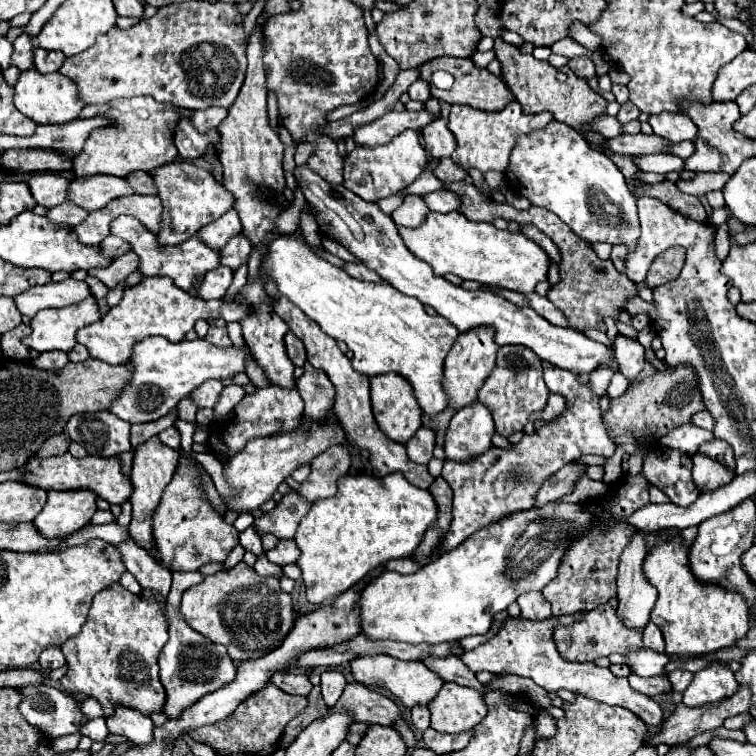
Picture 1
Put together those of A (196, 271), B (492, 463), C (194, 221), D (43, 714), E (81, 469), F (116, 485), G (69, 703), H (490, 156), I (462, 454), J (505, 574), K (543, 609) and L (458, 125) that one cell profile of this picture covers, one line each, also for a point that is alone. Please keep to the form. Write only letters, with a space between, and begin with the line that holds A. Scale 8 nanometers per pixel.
A
B
C
D G
E F
H L
I
J
K

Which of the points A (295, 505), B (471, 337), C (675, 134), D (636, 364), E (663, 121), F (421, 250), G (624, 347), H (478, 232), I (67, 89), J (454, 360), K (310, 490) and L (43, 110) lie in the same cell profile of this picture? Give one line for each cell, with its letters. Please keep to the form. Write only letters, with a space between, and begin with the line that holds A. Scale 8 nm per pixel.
A
B J
C E
D G
F H
I L
K

